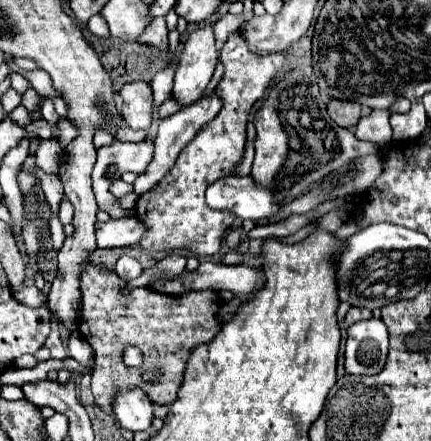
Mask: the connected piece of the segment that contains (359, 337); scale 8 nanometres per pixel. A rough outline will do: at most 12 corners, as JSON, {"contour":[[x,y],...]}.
{"contour":[[381,318],[349,326],[345,370],[383,370],[389,332]]}

